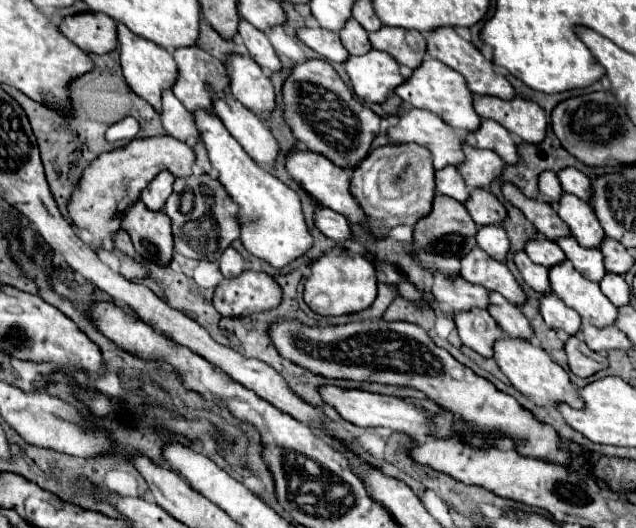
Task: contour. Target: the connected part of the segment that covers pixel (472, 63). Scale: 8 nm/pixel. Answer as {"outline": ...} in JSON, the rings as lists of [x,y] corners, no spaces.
{"outline":[[[441,27],[441,29],[433,31],[433,33],[427,33],[425,39],[427,39],[427,55],[433,57],[433,59],[437,59],[437,61],[441,61],[441,63],[445,63],[445,65],[449,65],[451,69],[459,71],[467,79],[469,89],[473,93],[477,93],[477,95],[489,95],[489,97],[499,97],[499,99],[505,99],[505,101],[511,101],[515,97],[513,85],[503,75],[499,75],[495,71],[495,65],[489,59],[485,59],[483,53],[473,43],[461,39],[455,33],[455,29]]]}

